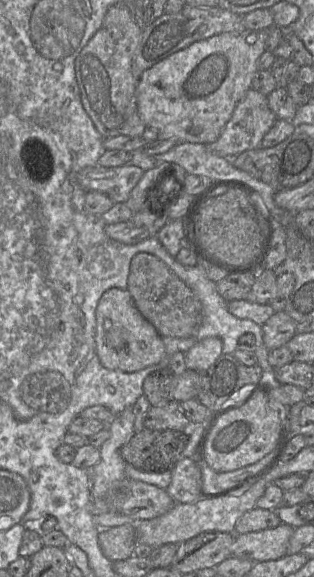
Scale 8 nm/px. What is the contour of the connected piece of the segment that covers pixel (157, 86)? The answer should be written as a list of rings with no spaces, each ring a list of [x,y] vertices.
[[[246,29],[242,33],[222,33],[194,42],[145,70],[136,89],[138,112],[145,126],[157,129],[158,139],[177,140],[177,144],[215,142],[239,101],[252,88],[258,71],[258,59],[266,51],[267,36],[268,30]]]

